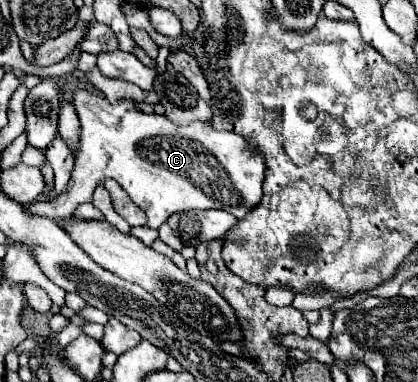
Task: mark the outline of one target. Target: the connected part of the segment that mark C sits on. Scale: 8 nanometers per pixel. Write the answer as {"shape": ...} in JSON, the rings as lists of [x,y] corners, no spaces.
{"shape":[[[76,87],[74,89],[74,107],[78,109],[78,117],[82,123],[80,149],[76,157],[76,165],[72,169],[70,183],[64,193],[56,195],[50,201],[34,203],[30,209],[52,219],[66,219],[76,211],[78,205],[90,203],[92,193],[104,179],[114,179],[120,187],[130,195],[130,199],[148,215],[148,227],[158,229],[172,213],[190,211],[190,209],[224,209],[232,213],[236,219],[242,219],[256,203],[262,199],[262,183],[264,183],[264,157],[252,151],[244,139],[236,133],[214,131],[210,123],[194,121],[190,125],[176,125],[164,115],[146,115],[136,111],[136,103],[108,103],[104,95],[96,95],[96,91]]]}

